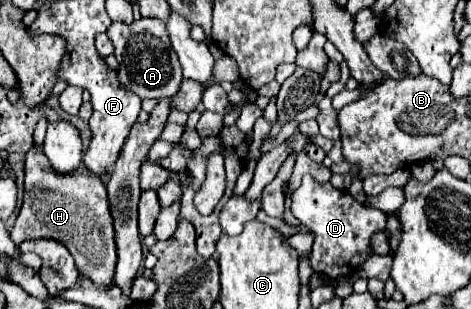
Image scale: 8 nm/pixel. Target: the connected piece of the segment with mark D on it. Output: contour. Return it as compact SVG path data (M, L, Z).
M305 174L303 184L293 192L293 214L303 226L315 232L311 266L327 278L347 276L361 268L361 264L371 256L371 236L381 230L381 210L359 204L351 194L339 192L331 182L315 182L309 174Z

